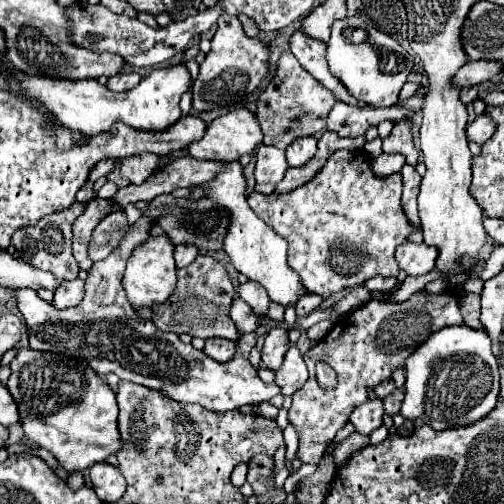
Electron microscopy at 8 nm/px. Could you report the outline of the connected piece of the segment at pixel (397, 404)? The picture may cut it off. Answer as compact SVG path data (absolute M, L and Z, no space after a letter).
M394 389L386 399L384 399L384 411L388 415L396 415L402 407L402 401L404 401L404 391L402 389Z

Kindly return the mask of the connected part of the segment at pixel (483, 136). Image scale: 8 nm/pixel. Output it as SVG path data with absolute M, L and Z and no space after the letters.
M488 113L478 115L478 117L470 123L470 127L466 129L468 139L470 139L470 141L476 141L478 145L486 143L486 141L494 135L494 131L496 131L496 121L494 121Z

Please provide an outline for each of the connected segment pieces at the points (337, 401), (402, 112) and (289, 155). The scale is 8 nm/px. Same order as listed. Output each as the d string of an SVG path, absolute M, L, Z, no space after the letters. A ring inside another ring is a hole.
M454 291L438 295L414 293L402 303L372 299L348 315L342 315L334 329L304 355L310 377L304 387L292 395L292 407L288 411L288 421L294 425L300 437L296 457L302 463L316 465L322 459L324 449L332 443L336 431L348 423L350 413L368 399L366 393L380 381L390 379L392 371L404 365L406 357L434 331L450 325L462 325L458 295ZM318 361L328 363L336 371L334 389L318 385L314 377L314 367Z
M338 101L328 115L328 129L338 133L340 137L358 137L358 135L364 135L370 125L378 125L384 119L396 123L412 115L414 115L414 109L406 109L400 103L386 109L370 109L370 107L360 109Z
M300 137L298 141L292 141L290 147L286 149L286 159L290 167L302 167L306 161L310 161L316 153L318 141L316 137Z

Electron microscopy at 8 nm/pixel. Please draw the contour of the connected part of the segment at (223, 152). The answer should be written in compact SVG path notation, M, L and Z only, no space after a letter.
M236 109L208 123L200 141L188 145L194 159L238 161L244 153L252 153L262 143L258 119L248 109Z

